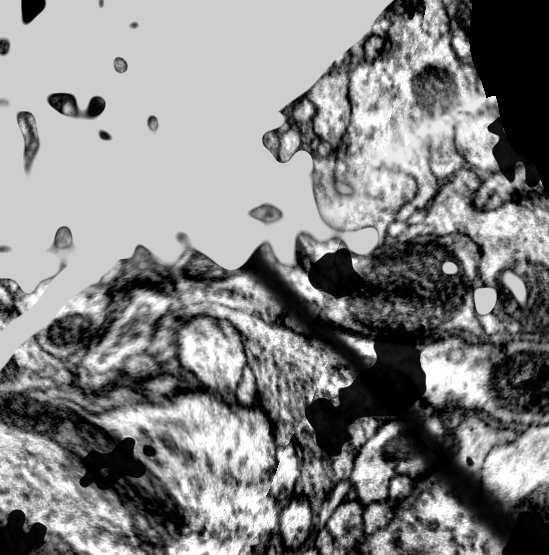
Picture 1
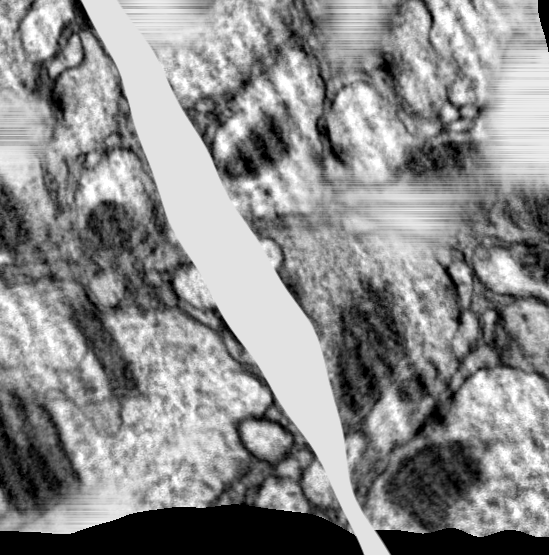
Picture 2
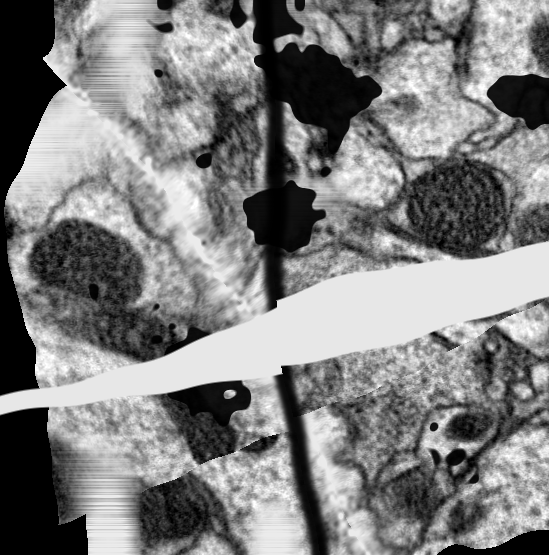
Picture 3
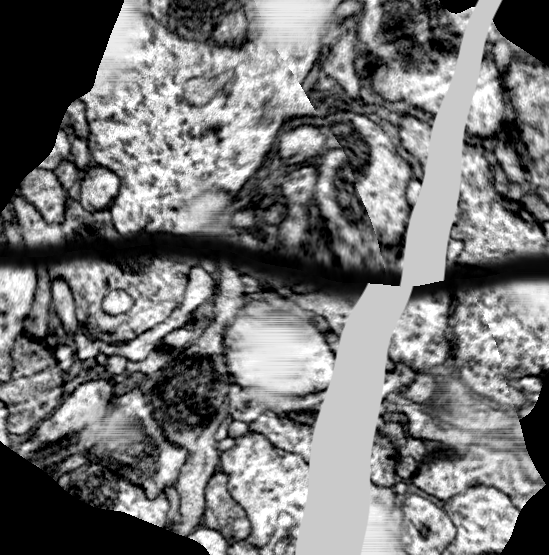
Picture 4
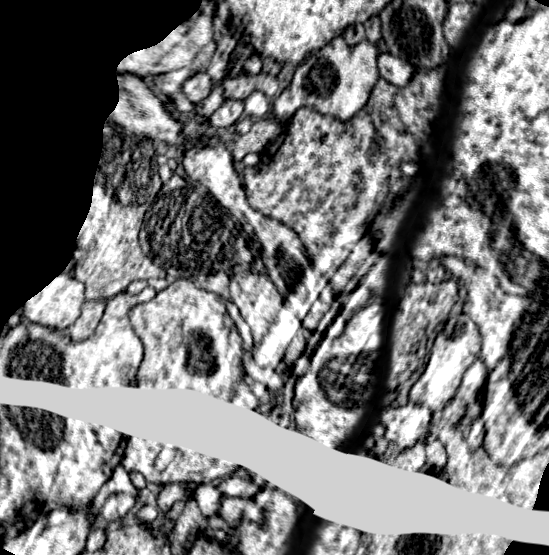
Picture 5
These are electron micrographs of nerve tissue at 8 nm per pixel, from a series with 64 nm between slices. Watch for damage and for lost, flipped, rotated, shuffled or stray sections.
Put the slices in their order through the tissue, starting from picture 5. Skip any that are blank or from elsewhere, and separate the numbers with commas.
5, 3, 1, 2, 4

